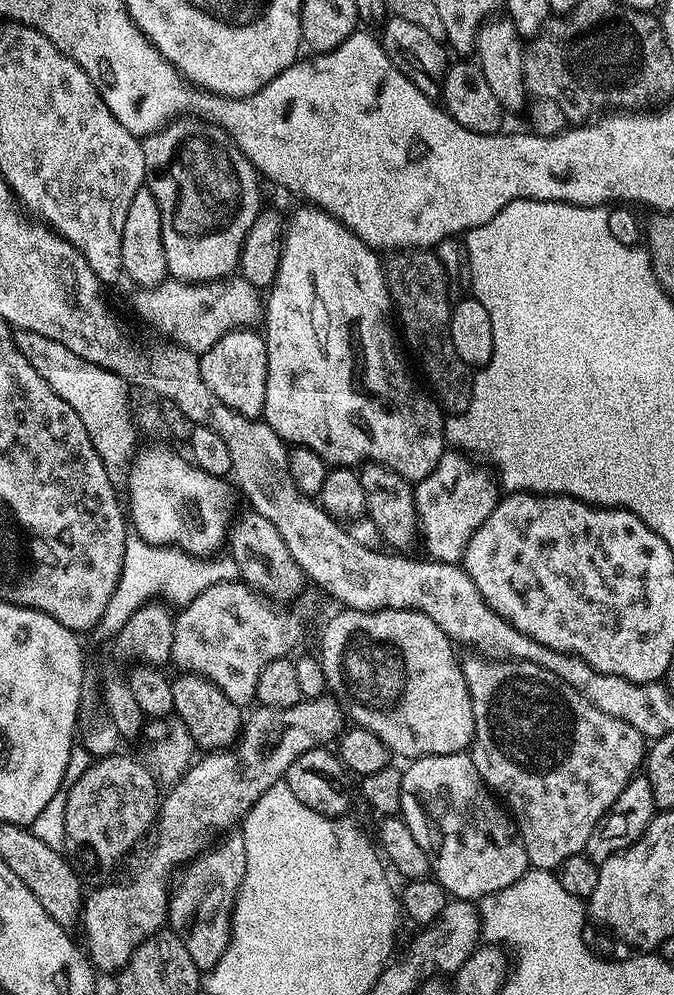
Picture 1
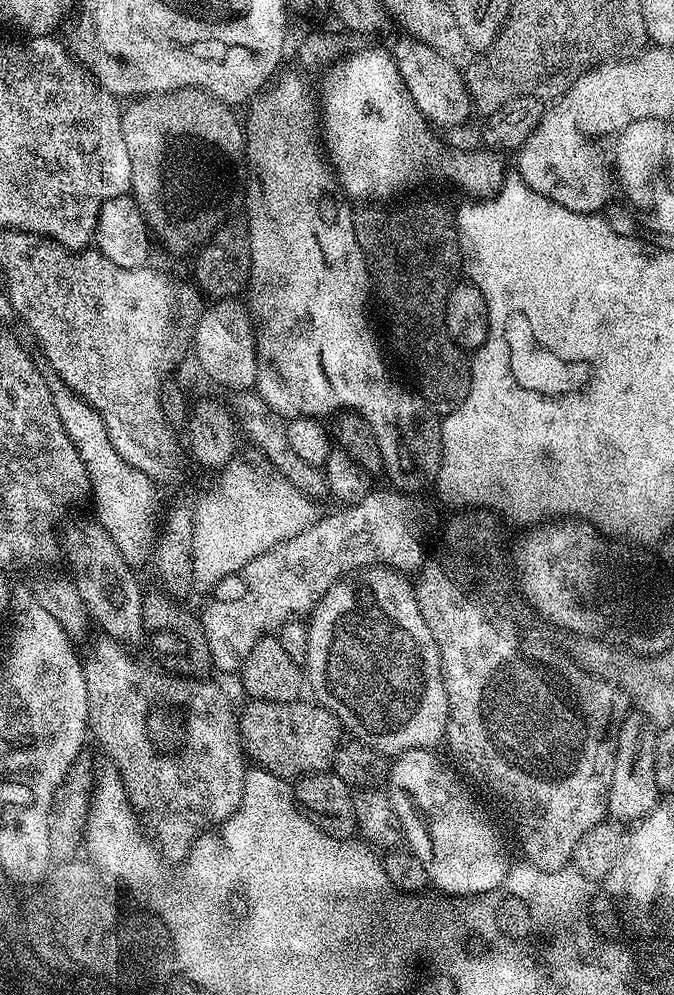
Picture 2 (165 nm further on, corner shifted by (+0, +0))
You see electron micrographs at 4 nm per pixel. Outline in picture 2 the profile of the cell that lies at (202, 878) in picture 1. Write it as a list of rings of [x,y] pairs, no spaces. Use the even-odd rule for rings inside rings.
[[[106,635],[99,637],[100,641],[92,648],[92,657],[84,664],[84,677],[86,678],[86,698],[88,699],[88,726],[91,735],[96,736],[98,743],[104,747],[104,752],[109,756],[111,767],[119,772],[124,789],[128,795],[128,801],[136,809],[147,833],[152,838],[160,855],[169,862],[183,862],[188,857],[194,841],[213,830],[219,829],[238,810],[242,802],[242,790],[244,789],[244,773],[246,771],[246,757],[244,745],[240,742],[240,730],[238,716],[228,705],[224,692],[216,684],[211,684],[211,679],[192,679],[190,677],[173,675],[155,663],[147,664],[136,656],[131,656],[129,649],[120,644],[114,638]]]

